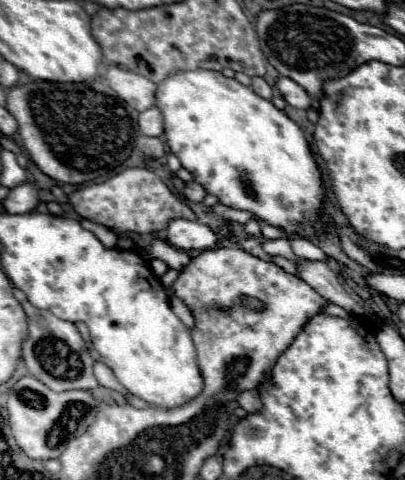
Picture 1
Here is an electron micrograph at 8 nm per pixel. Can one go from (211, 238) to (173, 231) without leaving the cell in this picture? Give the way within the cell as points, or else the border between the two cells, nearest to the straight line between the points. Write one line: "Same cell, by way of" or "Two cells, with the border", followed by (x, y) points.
Same cell, by way of (179, 225)

